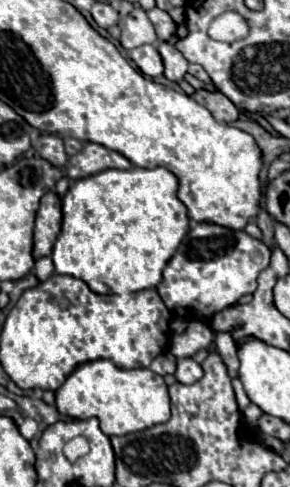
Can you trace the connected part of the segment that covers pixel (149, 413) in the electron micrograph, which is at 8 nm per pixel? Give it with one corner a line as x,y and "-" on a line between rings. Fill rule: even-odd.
108,359
88,361
76,367
56,391
56,407
74,419
96,417
106,435
126,435
170,419
170,399
164,378
150,369
118,369

